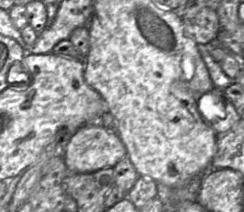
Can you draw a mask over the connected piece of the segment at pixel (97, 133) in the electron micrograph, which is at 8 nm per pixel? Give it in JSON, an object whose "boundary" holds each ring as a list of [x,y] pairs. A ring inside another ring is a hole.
{"boundary":[[[100,122],[80,127],[67,145],[64,161],[69,172],[92,173],[114,167],[127,155],[119,135],[109,132]]]}

